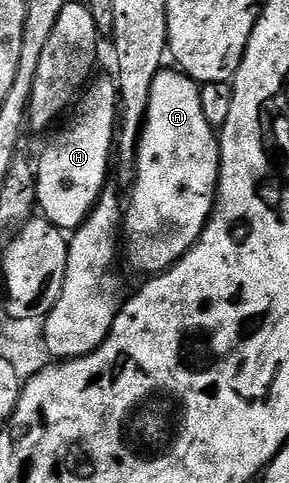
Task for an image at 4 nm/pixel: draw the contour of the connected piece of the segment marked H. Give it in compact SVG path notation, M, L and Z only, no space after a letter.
M112 79L95 81L87 86L78 104L71 110L67 118L68 126L45 147L40 165L38 161L35 166L36 204L39 212L61 231L80 228L109 180L108 160L113 160L118 132L117 82Z

